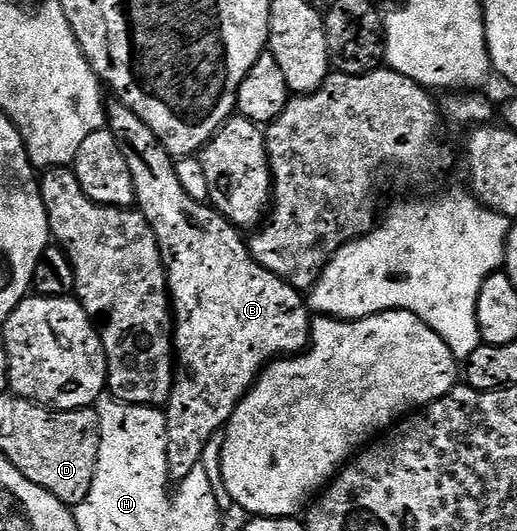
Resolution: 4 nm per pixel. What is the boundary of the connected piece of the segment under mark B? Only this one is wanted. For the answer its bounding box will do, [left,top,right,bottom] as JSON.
[107,103,312,482]

